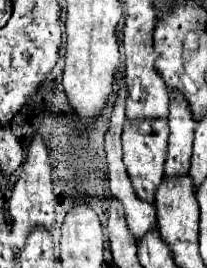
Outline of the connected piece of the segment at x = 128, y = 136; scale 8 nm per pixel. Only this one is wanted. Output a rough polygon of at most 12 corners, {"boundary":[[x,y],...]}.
{"boundary":[[127,119],[123,161],[153,203],[167,159],[167,119]]}

